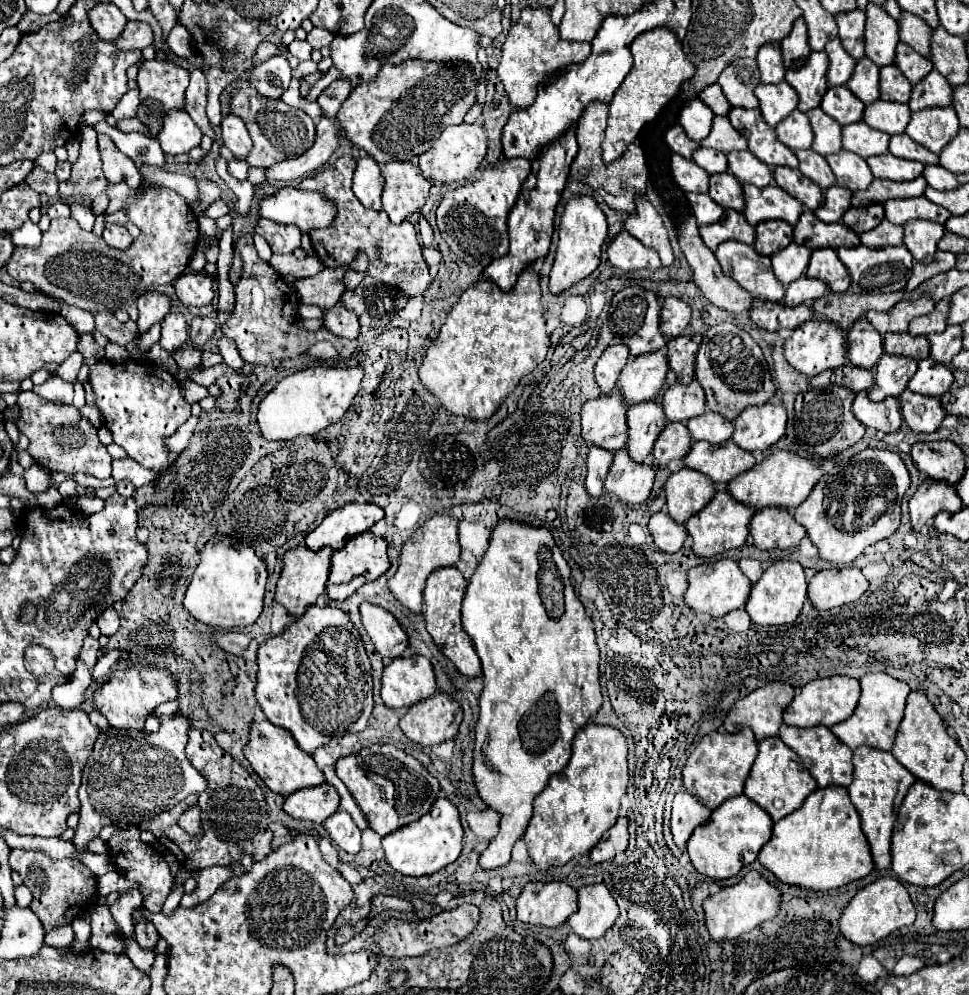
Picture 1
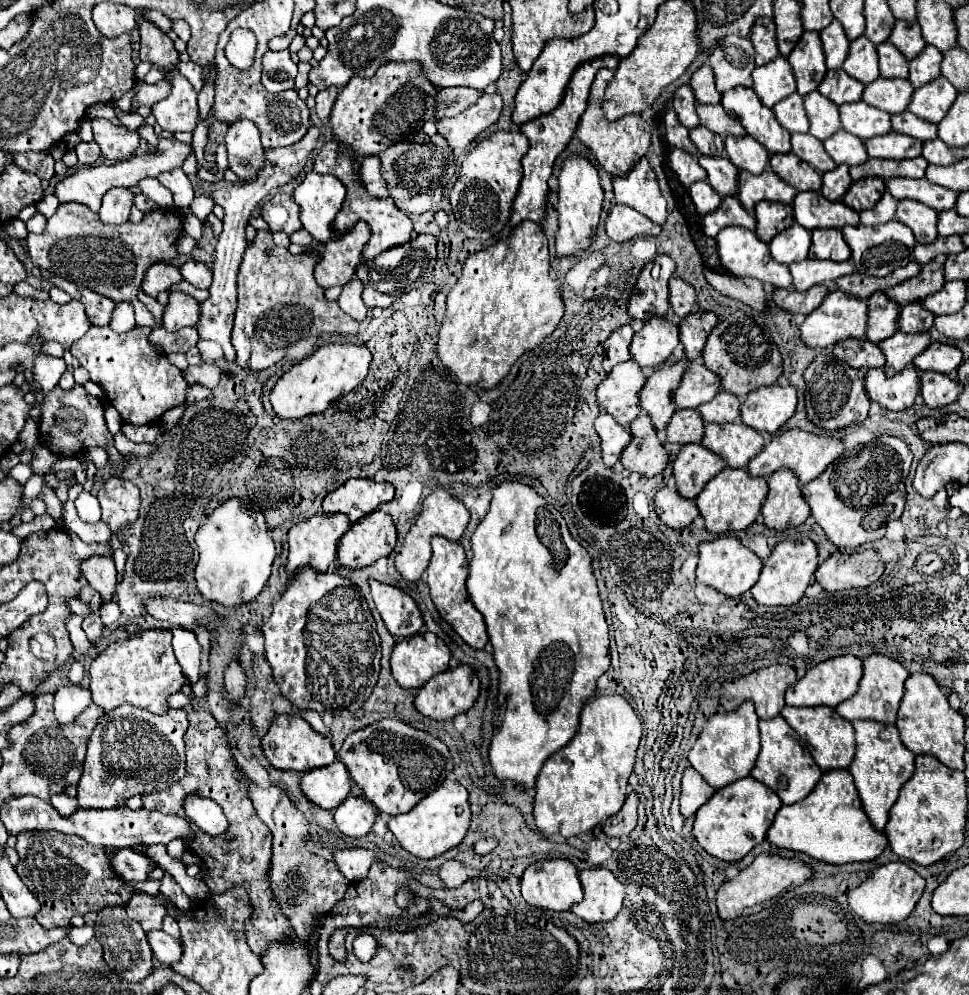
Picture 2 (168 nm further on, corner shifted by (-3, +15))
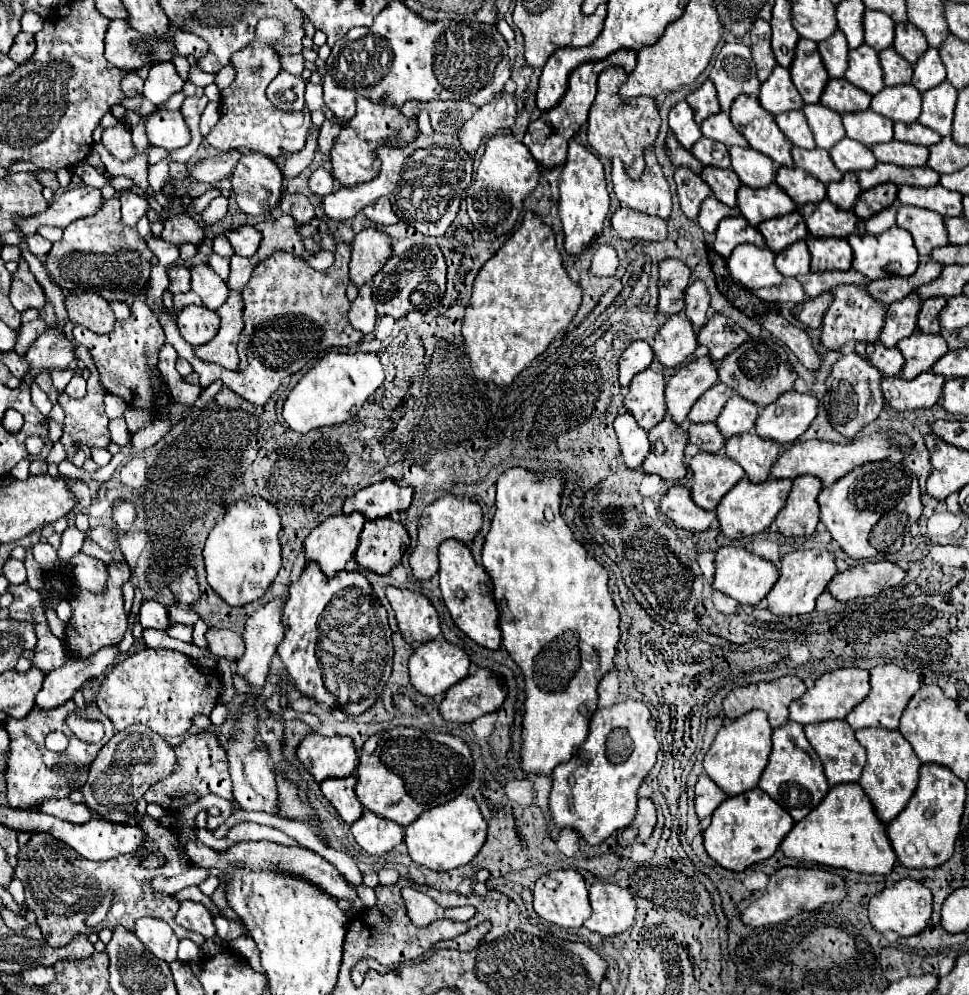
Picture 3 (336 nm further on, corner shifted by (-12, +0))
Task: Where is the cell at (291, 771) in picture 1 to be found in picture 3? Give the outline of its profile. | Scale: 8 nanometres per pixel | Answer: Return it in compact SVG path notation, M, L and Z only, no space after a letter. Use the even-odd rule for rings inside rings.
M309 733L297 745L295 755L317 783L329 777L349 777L359 761L349 737L323 737L319 733Z

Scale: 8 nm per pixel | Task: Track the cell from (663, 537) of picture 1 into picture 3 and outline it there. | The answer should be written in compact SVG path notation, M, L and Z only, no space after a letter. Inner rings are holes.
M683 485L671 487L661 499L661 511L667 515L679 529L701 533L709 529L711 521L715 519L715 511L705 511L697 507L691 499L691 493Z

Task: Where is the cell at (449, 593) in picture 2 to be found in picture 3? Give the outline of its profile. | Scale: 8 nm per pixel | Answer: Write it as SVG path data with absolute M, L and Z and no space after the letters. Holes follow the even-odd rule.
M457 539L443 541L439 547L439 587L443 593L443 601L455 621L455 625L477 645L497 651L501 645L501 631L497 627L497 607L491 597L489 575L481 565L473 561L473 555L467 545ZM457 589L465 591L465 599L457 599Z

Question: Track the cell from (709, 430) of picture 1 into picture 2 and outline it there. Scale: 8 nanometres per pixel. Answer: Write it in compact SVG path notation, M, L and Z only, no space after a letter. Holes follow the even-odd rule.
M720 390L714 396L714 400L700 406L698 412L706 422L716 422L716 424L736 422L740 416L740 400L734 394Z

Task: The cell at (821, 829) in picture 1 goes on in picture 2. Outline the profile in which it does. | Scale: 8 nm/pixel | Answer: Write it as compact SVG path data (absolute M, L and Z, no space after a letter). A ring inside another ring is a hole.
M848 770L824 772L816 788L804 800L782 806L766 832L766 840L778 848L804 852L830 864L874 860L888 846L886 834L872 828L868 816L864 814L858 790Z

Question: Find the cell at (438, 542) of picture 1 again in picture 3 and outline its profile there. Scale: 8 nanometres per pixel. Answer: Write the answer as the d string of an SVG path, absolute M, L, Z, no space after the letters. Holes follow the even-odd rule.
M443 495L441 499L431 503L423 511L423 515L419 517L417 547L409 555L409 565L413 569L413 577L419 579L419 581L429 581L433 575L437 575L437 571L439 571L439 567L437 567L437 547L447 539L457 539L457 541L469 545L475 539L475 535L479 533L481 521L483 521L481 507L473 501L459 499L455 495Z

